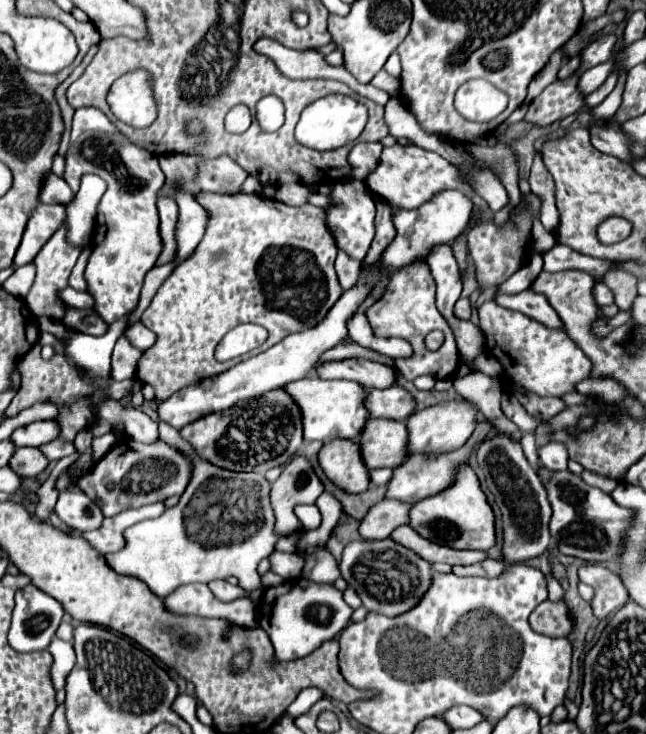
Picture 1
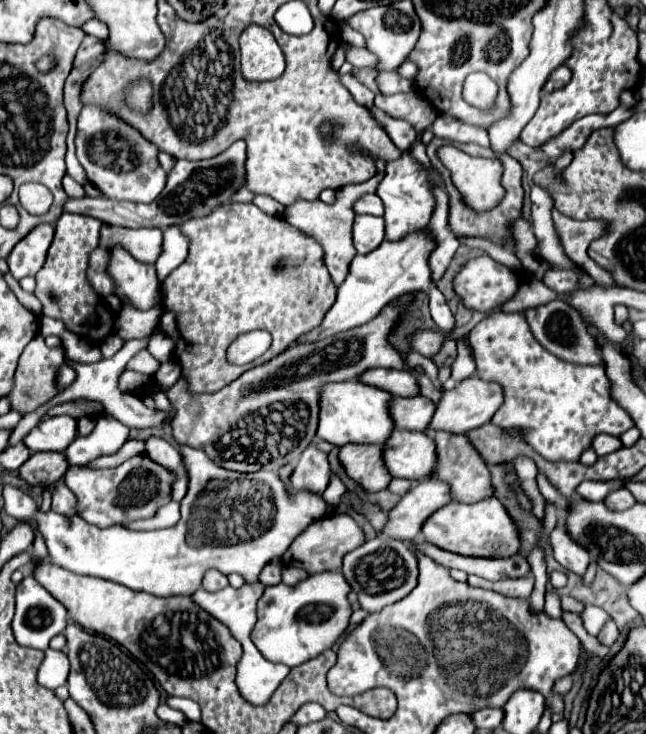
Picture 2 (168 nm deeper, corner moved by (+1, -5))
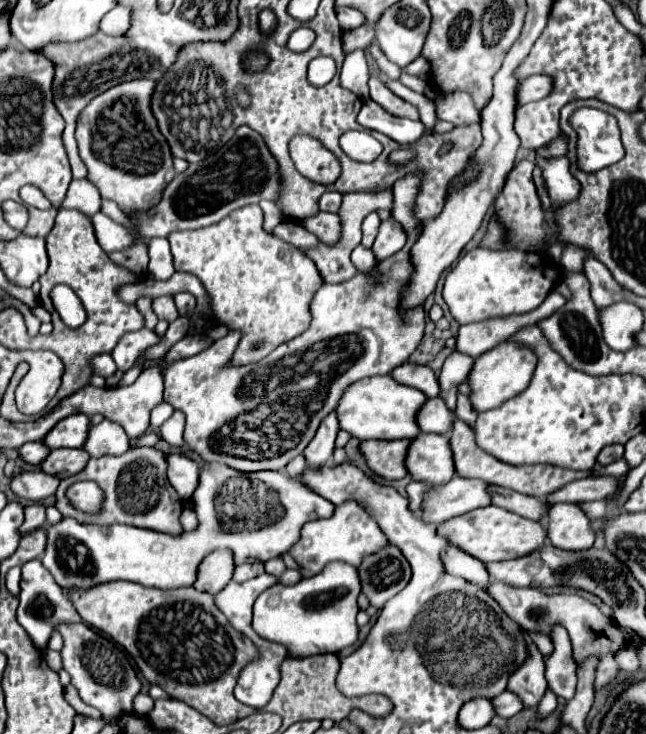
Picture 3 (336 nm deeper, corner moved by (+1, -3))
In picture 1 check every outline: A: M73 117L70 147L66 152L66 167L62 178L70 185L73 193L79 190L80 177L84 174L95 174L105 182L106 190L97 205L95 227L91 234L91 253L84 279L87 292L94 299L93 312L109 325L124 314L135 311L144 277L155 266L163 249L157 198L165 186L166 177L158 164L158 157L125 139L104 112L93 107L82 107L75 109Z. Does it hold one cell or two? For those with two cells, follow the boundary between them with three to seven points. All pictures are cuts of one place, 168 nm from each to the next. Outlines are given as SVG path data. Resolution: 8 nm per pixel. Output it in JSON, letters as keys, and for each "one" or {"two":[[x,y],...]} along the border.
{"A":"one"}

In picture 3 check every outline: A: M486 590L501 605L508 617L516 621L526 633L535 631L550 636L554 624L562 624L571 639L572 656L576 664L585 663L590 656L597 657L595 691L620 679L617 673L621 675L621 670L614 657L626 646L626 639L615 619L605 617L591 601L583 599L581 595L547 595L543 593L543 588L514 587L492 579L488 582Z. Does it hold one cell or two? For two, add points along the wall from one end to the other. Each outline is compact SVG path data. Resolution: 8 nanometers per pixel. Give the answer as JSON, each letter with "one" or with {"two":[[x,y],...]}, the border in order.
{"A":"one"}

